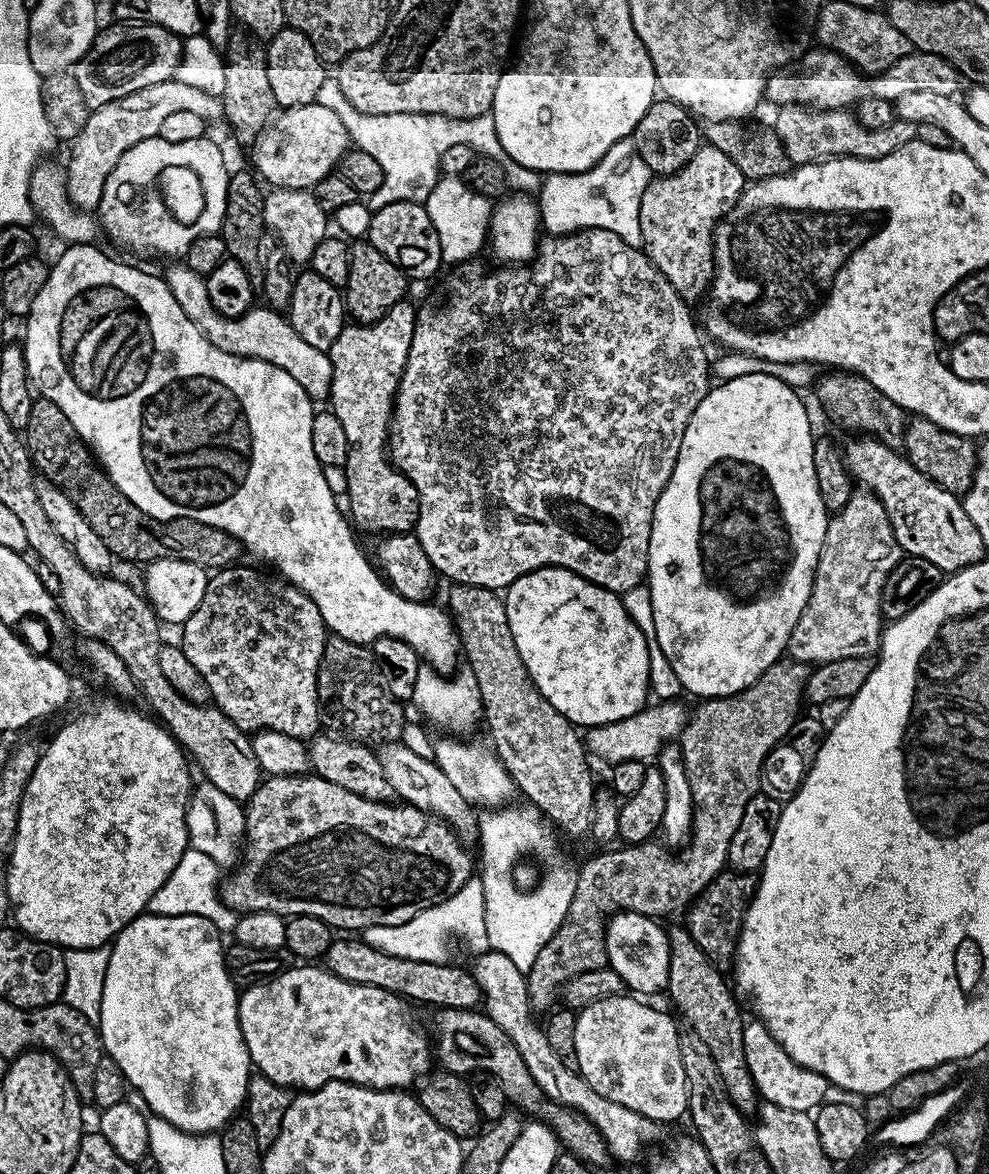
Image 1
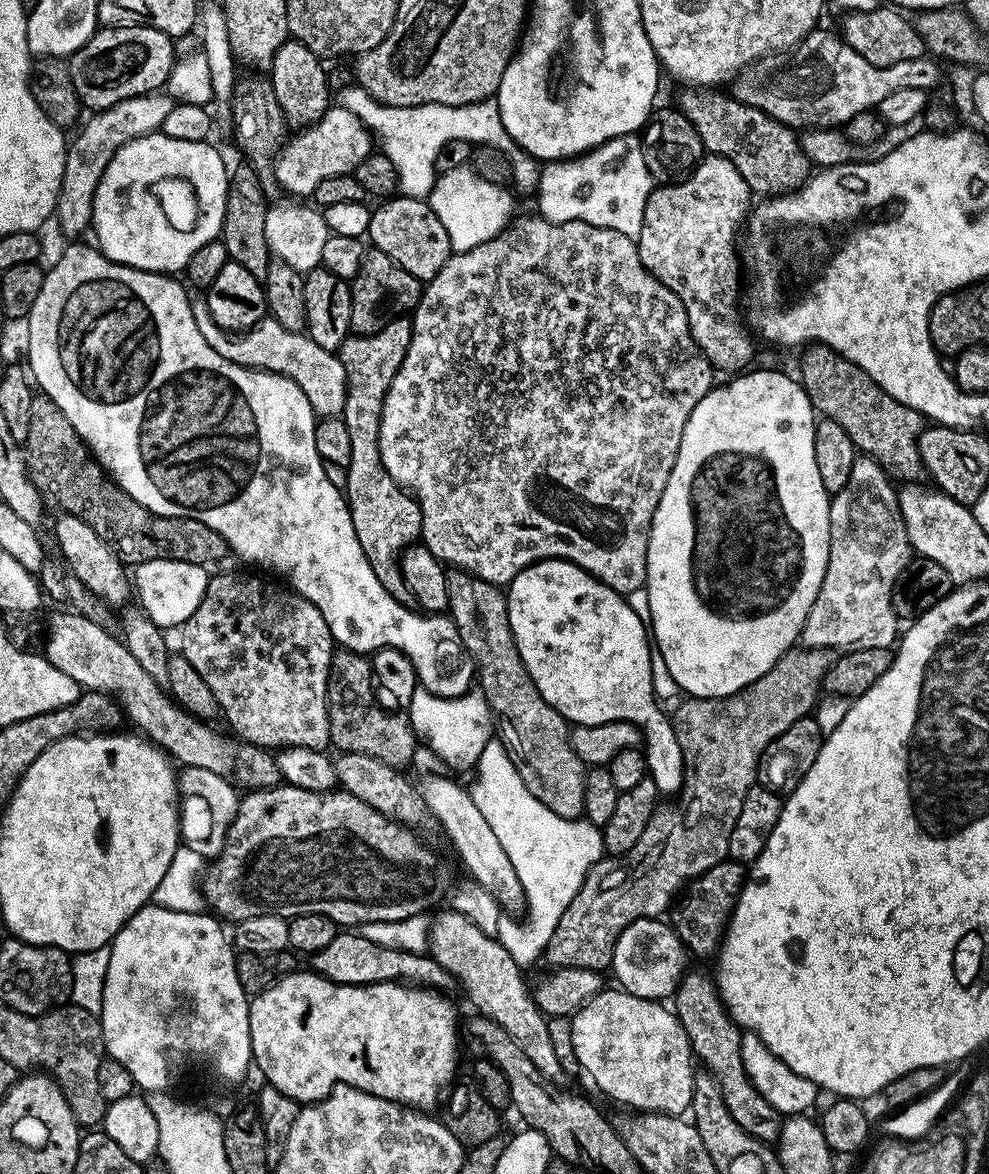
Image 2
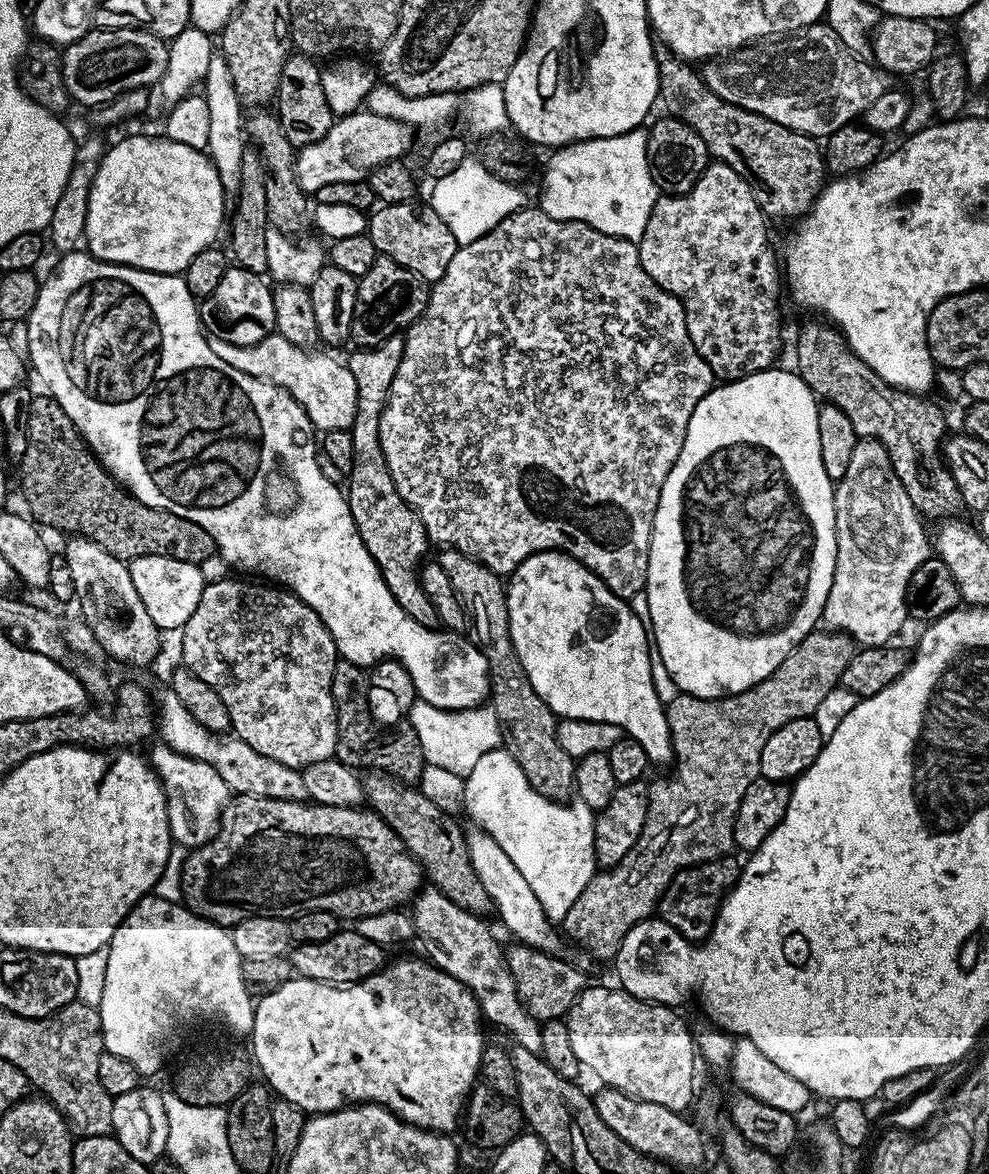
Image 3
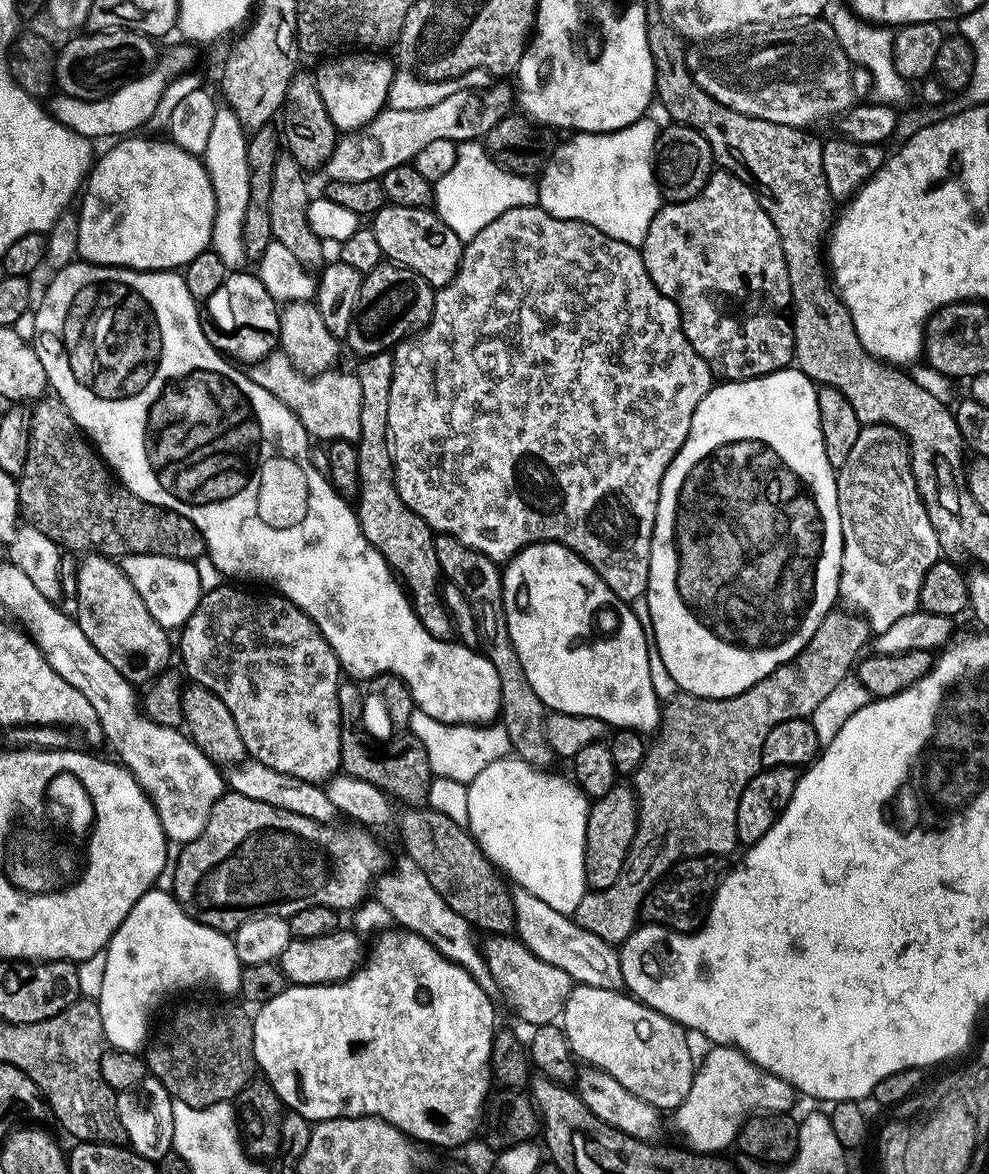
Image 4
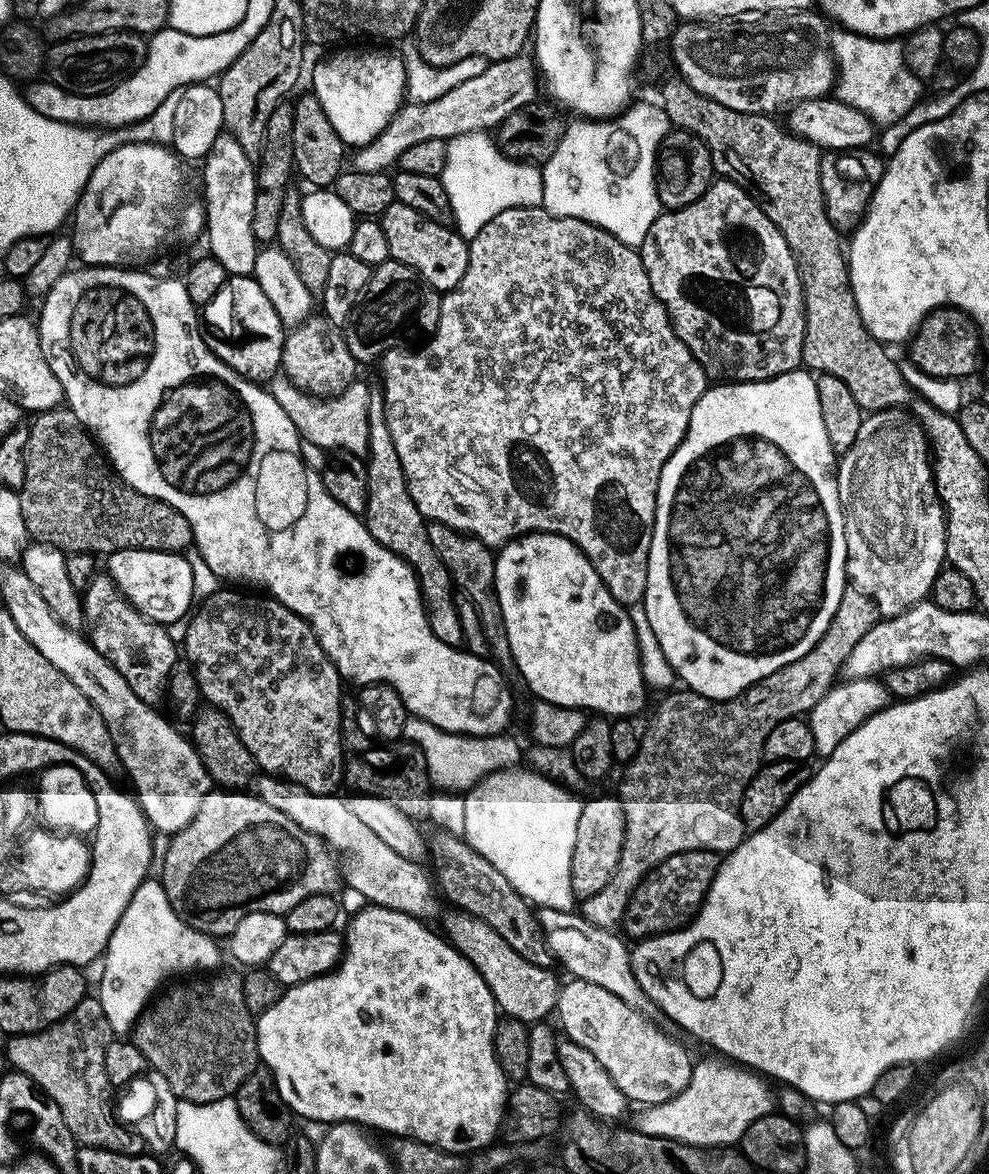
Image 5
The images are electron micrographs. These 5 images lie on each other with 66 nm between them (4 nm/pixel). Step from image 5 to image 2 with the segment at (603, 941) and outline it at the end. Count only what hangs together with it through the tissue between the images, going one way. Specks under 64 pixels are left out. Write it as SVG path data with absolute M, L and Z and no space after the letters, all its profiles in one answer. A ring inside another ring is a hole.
M432 774L424 786L419 789L425 806L429 808L439 827L446 835L452 839L452 844L456 847L456 852L460 855L460 860L464 863L464 868L473 876L475 883L479 887L485 888L488 893L495 898L496 903L508 908L525 907L524 887L510 862L506 858L506 850L502 850L502 842L494 835L494 830L490 830L490 822L482 818L482 810L474 806L474 798L467 787L455 784L452 780L447 780L444 776Z

